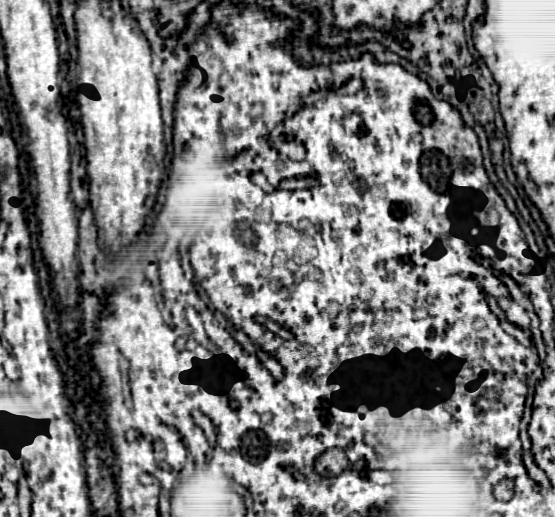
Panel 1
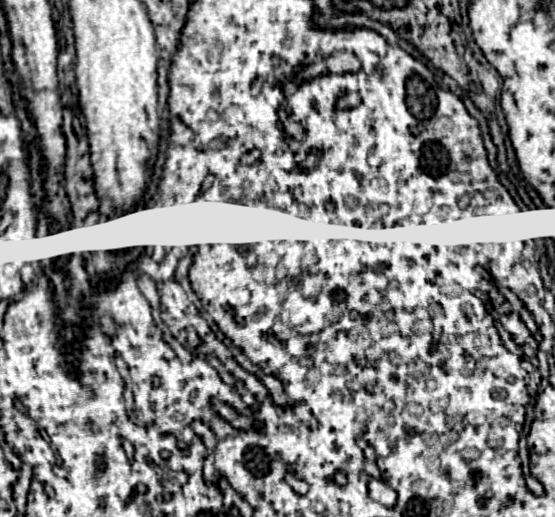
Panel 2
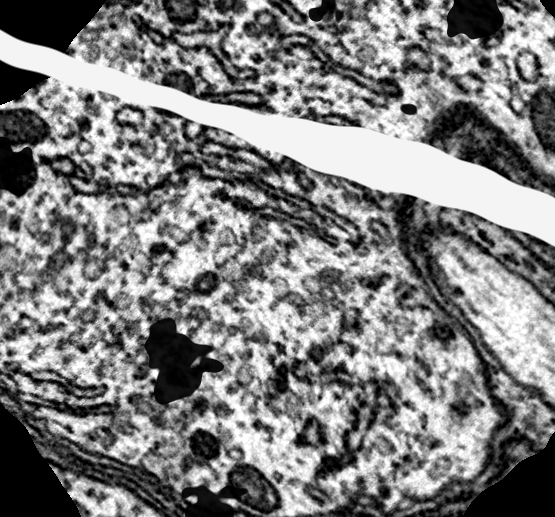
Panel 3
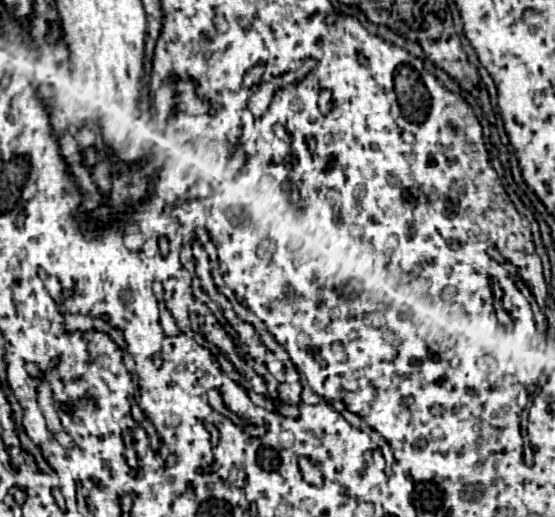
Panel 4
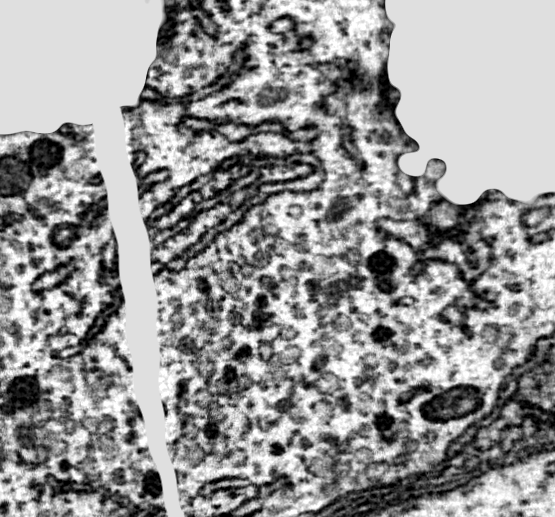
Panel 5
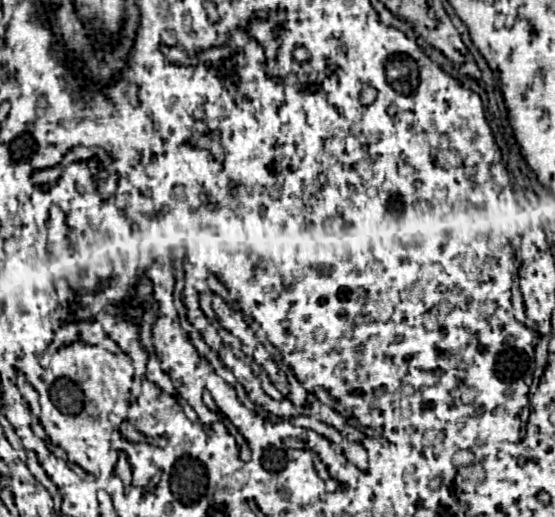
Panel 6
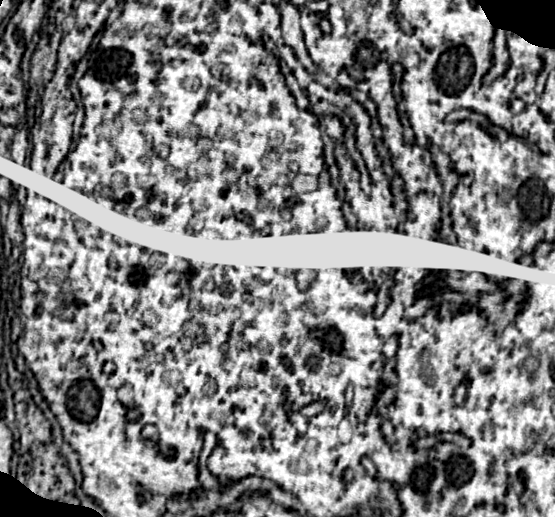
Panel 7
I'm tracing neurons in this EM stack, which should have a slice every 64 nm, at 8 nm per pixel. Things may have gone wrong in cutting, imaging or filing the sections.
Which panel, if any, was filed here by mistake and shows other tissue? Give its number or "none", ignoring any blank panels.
none

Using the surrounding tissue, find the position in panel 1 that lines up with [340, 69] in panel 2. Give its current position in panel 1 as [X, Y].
[341, 86]

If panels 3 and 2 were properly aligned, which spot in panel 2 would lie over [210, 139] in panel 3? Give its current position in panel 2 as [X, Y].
[249, 411]

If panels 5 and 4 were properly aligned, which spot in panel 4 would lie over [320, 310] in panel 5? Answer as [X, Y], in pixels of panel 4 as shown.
[321, 222]

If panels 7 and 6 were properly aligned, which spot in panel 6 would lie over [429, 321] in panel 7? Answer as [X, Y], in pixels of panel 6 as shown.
[121, 263]

